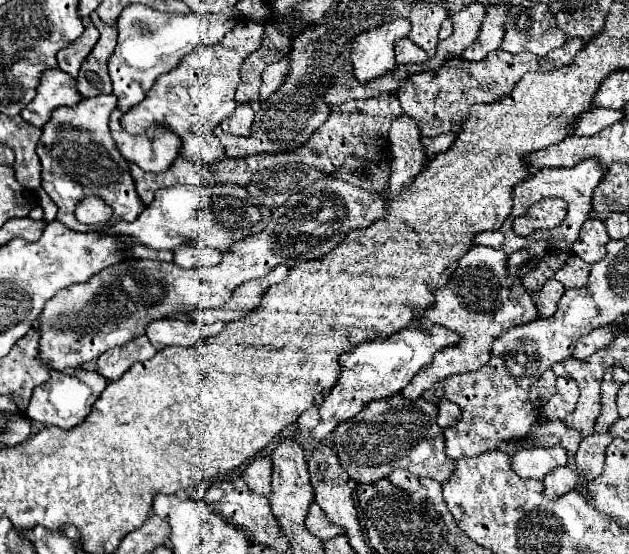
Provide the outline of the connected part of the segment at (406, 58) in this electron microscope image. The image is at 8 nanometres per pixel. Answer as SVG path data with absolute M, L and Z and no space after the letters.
M409 38L397 40L395 56L397 56L397 64L421 64L427 60L427 54Z

